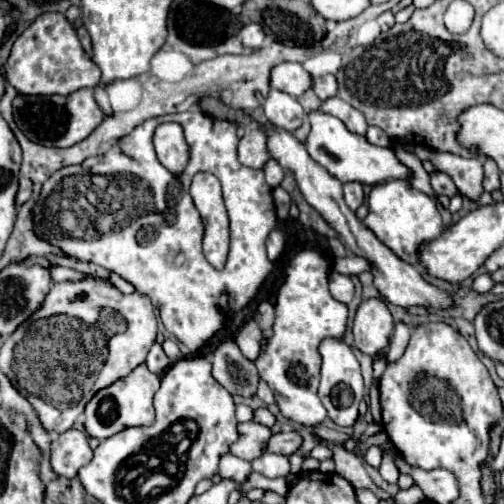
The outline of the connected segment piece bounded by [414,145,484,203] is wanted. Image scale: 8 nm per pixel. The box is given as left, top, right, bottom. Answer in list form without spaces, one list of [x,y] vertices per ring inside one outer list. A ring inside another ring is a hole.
[[[418,145],[414,153],[420,157],[420,161],[430,159],[438,171],[444,171],[454,179],[458,191],[464,197],[472,199],[474,203],[480,203],[480,195],[484,193],[484,187],[482,187],[484,173],[482,173],[482,161],[480,159],[458,157],[458,155],[442,153],[442,151],[424,147],[424,145]]]

